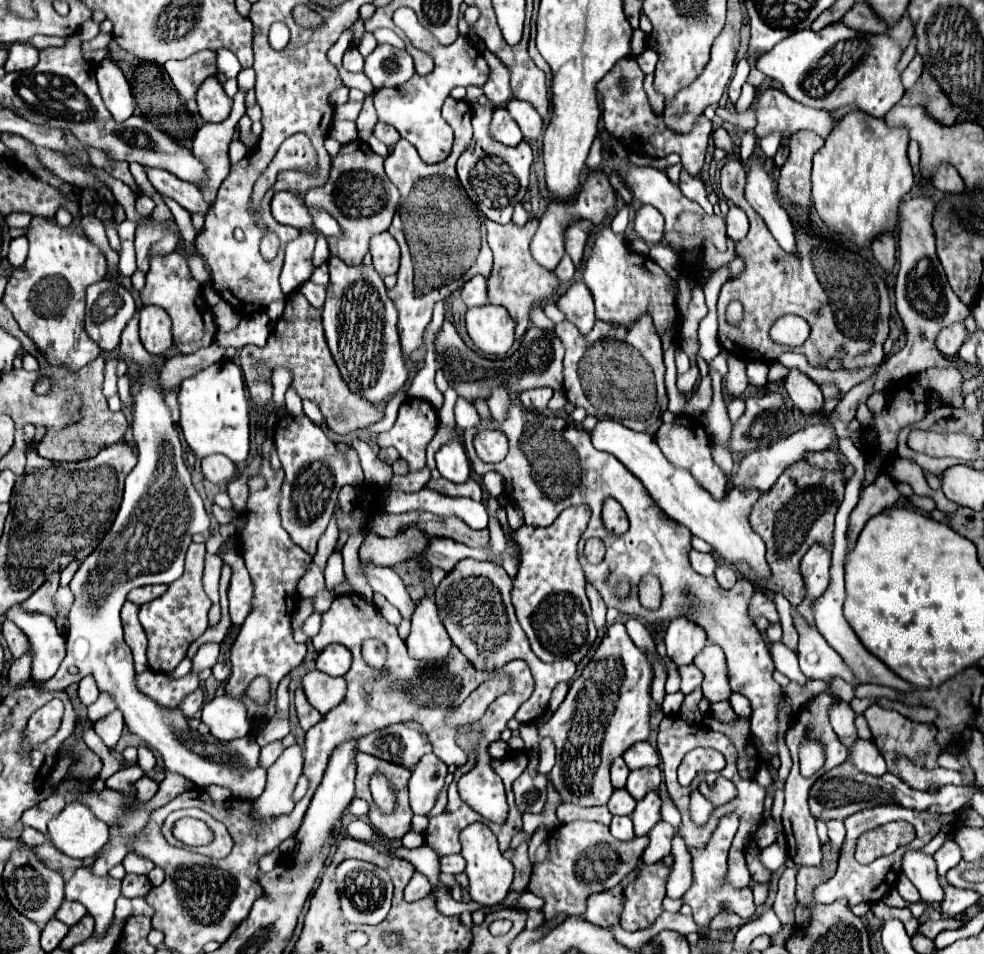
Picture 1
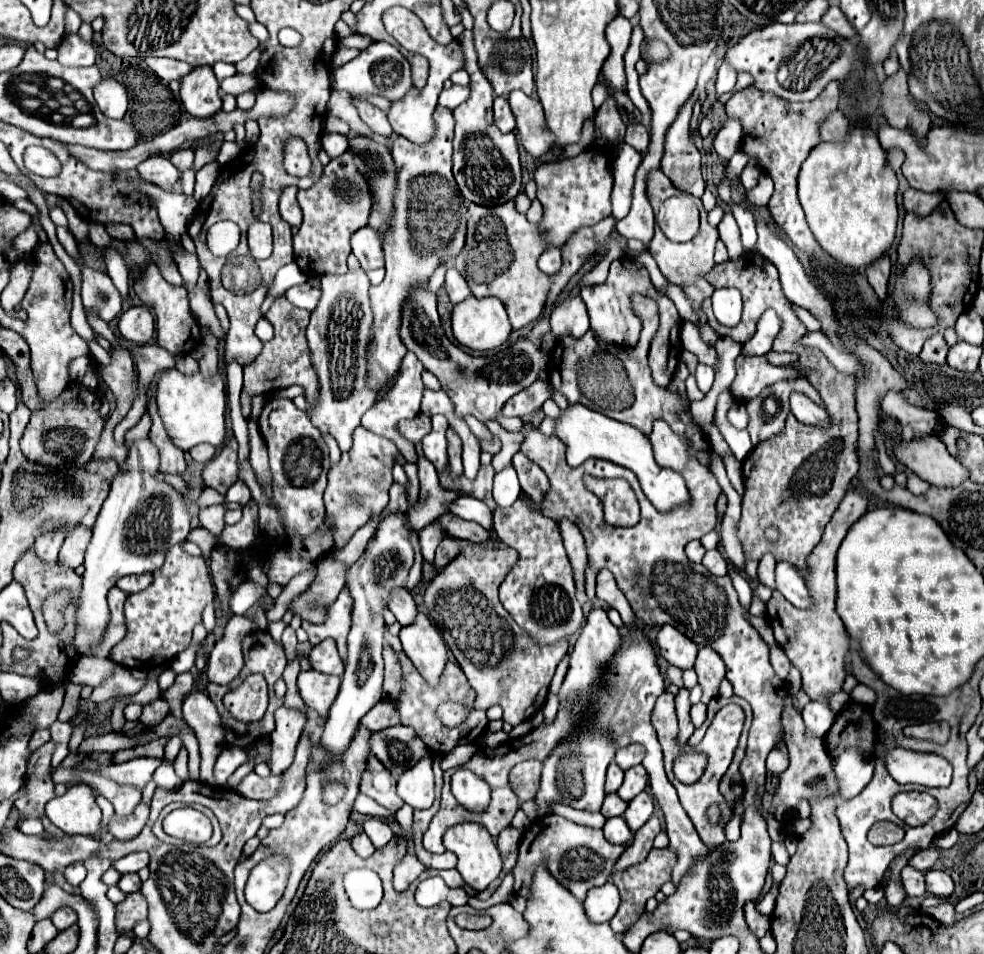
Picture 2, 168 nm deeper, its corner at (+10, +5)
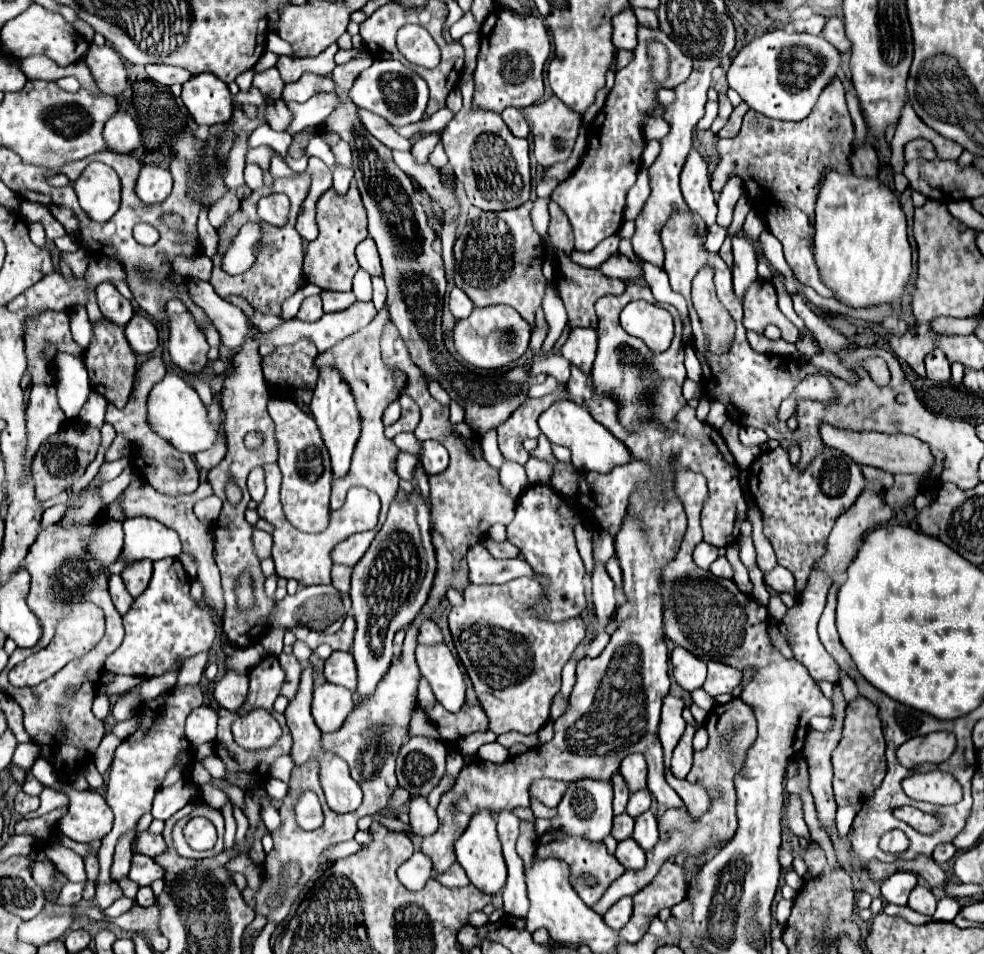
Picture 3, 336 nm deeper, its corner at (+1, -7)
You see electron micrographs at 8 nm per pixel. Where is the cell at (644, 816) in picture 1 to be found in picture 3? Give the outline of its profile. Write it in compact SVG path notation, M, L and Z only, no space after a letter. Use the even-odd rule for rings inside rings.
M647 810L645 814L641 814L639 818L635 818L635 832L633 832L633 840L643 848L643 850L651 850L657 844L657 820L655 814L651 810Z

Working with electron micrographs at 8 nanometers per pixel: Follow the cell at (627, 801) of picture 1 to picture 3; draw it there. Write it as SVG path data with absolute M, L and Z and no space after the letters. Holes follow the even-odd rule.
M619 814L619 816L615 816L615 818L613 818L613 832L611 832L613 838L615 838L617 842L631 838L631 834L633 834L633 824L635 824L635 820L633 820L629 814Z

